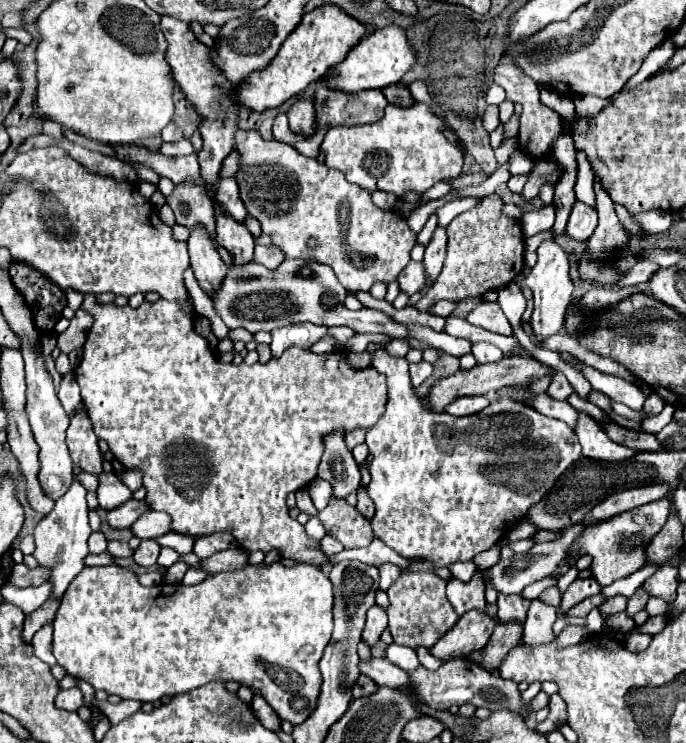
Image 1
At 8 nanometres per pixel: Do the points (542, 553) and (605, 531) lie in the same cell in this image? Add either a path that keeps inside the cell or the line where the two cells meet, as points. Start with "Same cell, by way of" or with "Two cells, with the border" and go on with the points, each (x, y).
Two cells, with the border (551, 577), (552, 572), (556, 571), (560, 562), (565, 558), (569, 545), (572, 545), (572, 542), (585, 530), (585, 527)

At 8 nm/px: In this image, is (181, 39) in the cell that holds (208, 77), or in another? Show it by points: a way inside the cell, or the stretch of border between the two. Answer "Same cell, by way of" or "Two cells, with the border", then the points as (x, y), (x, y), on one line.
Same cell, by way of (193, 59)

